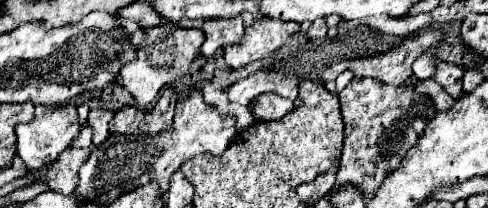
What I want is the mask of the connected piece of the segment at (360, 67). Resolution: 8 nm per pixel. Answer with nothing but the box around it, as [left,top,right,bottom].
[322,30,440,86]

